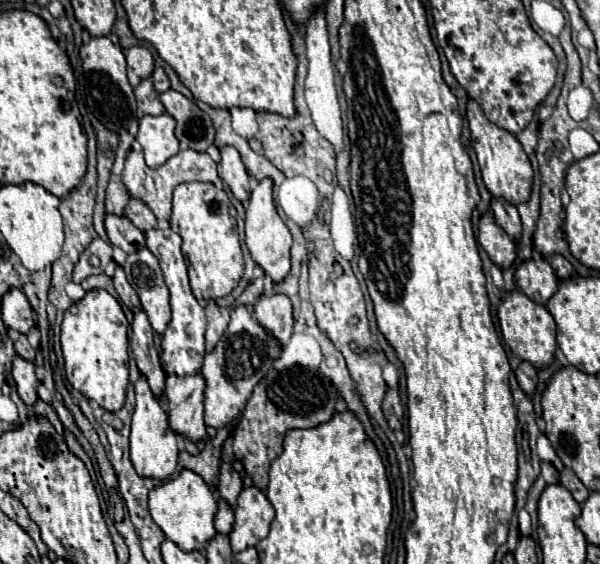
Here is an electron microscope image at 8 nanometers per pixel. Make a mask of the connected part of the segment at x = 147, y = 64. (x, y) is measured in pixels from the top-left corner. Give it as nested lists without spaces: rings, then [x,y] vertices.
[[[130,47],[126,53],[128,63],[128,81],[136,87],[142,79],[148,79],[154,71],[154,59],[146,47]]]

